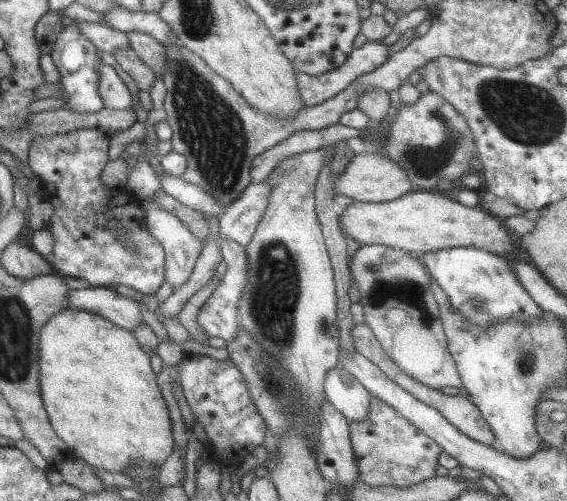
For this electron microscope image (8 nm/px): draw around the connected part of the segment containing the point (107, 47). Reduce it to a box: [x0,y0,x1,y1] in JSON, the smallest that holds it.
[76,21,130,54]

